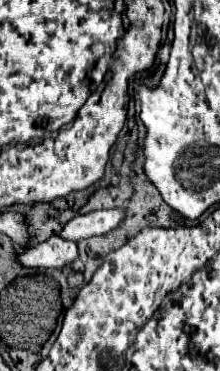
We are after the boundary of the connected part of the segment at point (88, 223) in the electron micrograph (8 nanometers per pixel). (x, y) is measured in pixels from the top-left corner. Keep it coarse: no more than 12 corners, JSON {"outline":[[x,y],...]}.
{"outline":[[124,209],[76,215],[60,237],[82,241],[120,227]]}

